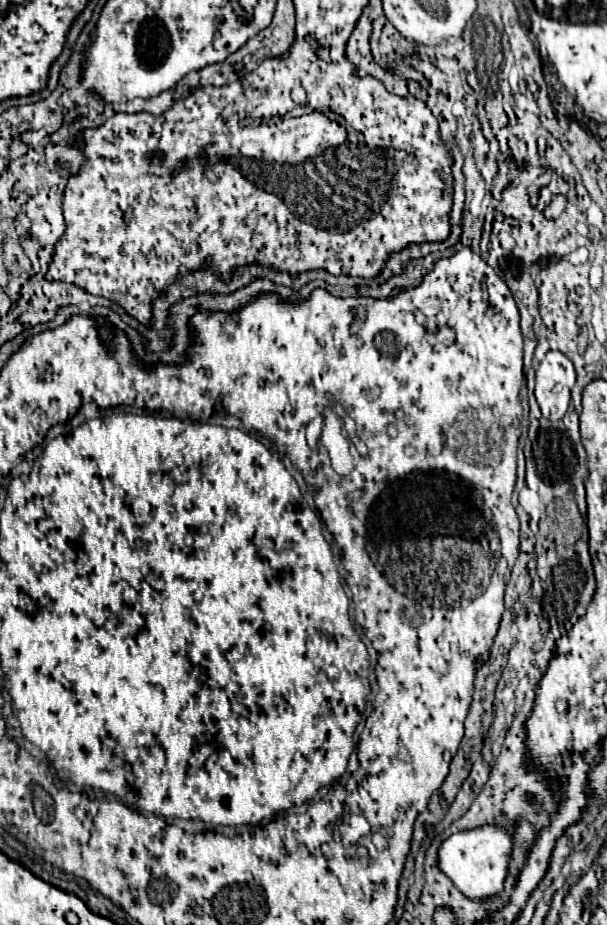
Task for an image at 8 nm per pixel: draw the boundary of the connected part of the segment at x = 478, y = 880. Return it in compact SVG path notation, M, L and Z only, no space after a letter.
M485 825L481 829L455 833L449 839L445 839L437 851L437 867L455 883L455 887L461 893L465 893L471 899L483 899L503 889L509 851L511 851L509 831Z

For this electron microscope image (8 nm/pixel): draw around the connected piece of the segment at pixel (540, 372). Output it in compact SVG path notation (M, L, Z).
M549 351L537 369L535 397L541 413L549 421L559 421L567 413L571 389L575 385L573 363L561 351Z

